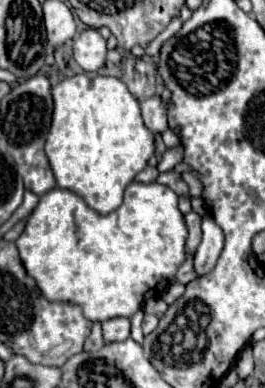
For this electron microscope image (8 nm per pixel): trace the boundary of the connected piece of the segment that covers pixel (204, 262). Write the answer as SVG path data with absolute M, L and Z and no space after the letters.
M204 214L202 216L202 242L194 254L194 270L198 276L212 272L222 252L222 246L224 246L222 230L214 224L210 214Z

